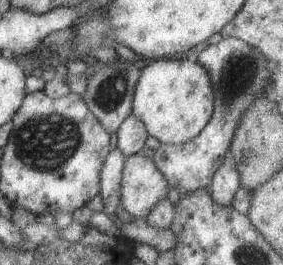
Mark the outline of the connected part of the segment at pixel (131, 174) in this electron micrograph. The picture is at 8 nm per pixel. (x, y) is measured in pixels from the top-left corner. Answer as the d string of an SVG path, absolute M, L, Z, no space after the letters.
M138 153L125 157L123 160L120 206L132 215L134 219L145 221L145 217L151 213L155 205L160 200L166 198L169 187L170 185L163 176L163 173L150 158L143 157L141 153Z

